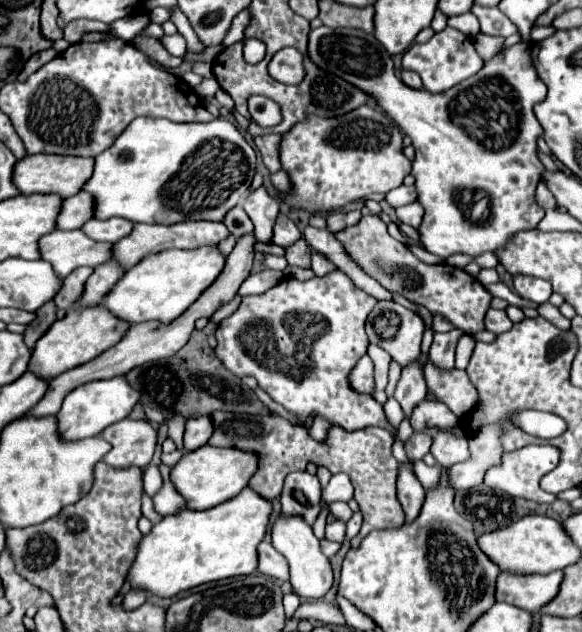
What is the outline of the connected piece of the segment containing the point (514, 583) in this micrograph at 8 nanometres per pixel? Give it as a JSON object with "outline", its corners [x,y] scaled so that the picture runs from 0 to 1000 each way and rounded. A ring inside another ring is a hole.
{"outline":[[[966,902],[945,908],[876,908],[859,905],[852,930],[856,949],[873,953],[914,972],[924,972],[942,953],[948,953],[962,934],[962,921],[969,915]]]}

